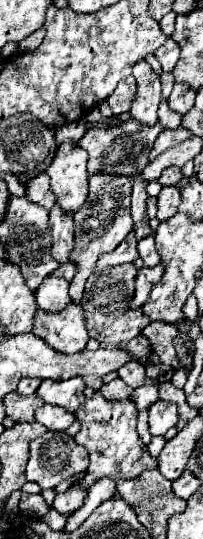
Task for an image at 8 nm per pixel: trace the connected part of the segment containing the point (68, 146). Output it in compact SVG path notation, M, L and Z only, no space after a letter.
M66 140L58 144L56 156L46 168L46 174L50 176L50 190L56 194L56 204L66 214L80 210L80 206L84 206L84 198L88 198L86 160L86 150L78 148L76 142Z

